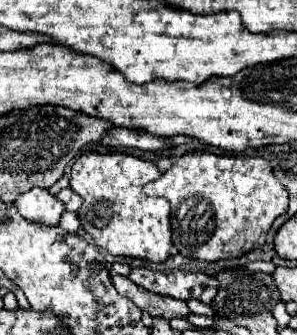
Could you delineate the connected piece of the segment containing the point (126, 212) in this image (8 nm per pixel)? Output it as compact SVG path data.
M113 152L113 154L81 154L77 162L71 168L71 190L83 198L81 208L77 210L77 218L87 234L95 240L95 244L103 250L107 250L113 256L125 256L125 258L141 258L151 262L165 262L169 258L171 250L171 222L169 222L169 202L165 198L149 198L143 194L143 186L147 182L153 182L161 176L155 162L141 160L125 152Z

